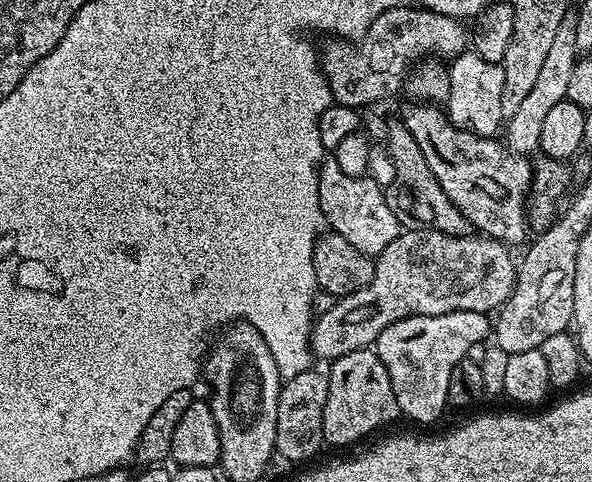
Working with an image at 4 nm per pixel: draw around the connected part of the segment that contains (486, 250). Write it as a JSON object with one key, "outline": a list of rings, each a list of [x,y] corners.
{"outline":[[[425,229],[403,230],[377,256],[369,285],[352,295],[341,296],[318,315],[319,319],[317,316],[309,341],[313,358],[333,361],[353,351],[367,350],[377,344],[380,333],[384,333],[390,323],[413,315],[443,315],[453,311],[497,312],[514,291],[516,263],[510,260],[511,252],[506,244],[489,237],[470,238]]]}

